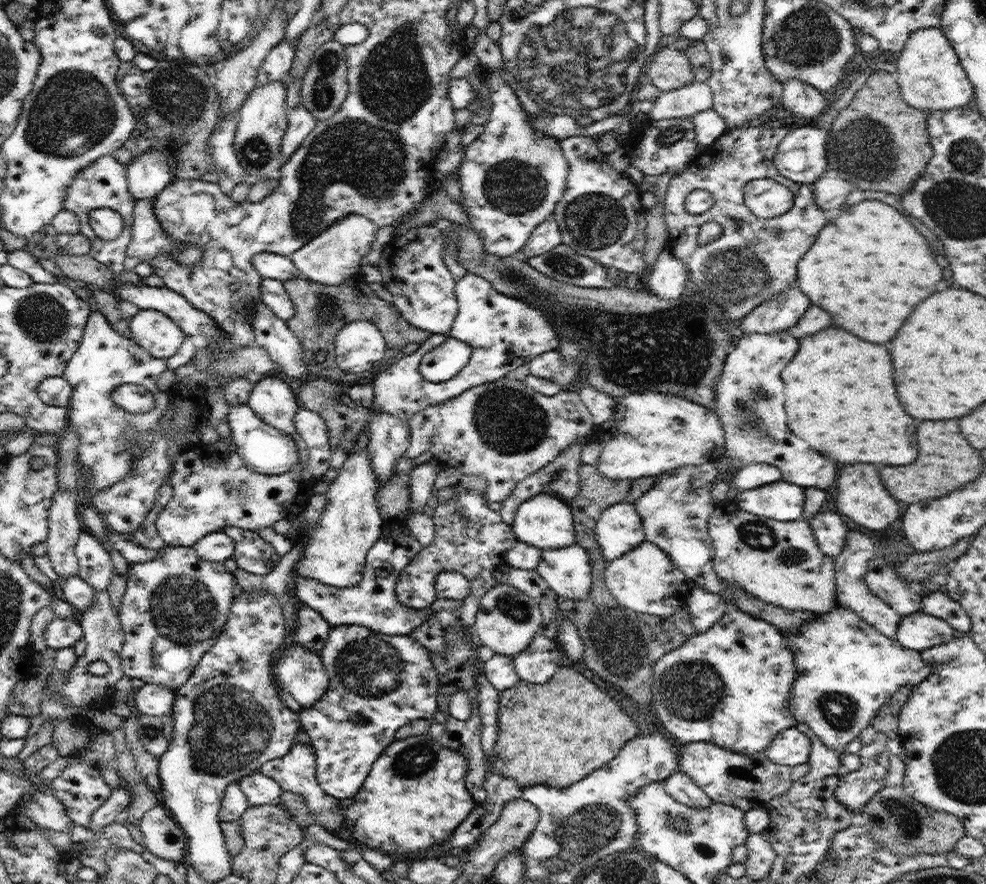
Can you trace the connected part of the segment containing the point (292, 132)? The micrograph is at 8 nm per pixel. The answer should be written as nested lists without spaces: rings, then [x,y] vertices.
[[[302,103],[288,112],[288,116],[289,121],[282,139],[281,153],[285,157],[292,157],[306,136],[314,130],[318,120],[306,110],[306,106]]]

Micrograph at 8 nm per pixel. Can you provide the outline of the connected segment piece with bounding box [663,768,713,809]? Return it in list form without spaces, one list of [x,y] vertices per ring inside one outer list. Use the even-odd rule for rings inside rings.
[[[678,768],[666,780],[663,781],[666,792],[686,806],[700,809],[710,807],[712,799],[698,787],[692,777]]]

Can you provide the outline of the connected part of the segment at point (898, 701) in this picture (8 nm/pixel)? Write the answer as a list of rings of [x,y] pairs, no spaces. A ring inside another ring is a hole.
[[[904,684],[878,710],[873,720],[876,730],[883,732],[889,739],[899,738],[899,716],[901,708],[910,696],[911,687]]]

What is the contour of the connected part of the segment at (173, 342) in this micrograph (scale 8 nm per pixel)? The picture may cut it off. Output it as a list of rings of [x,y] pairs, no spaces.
[[[140,309],[129,321],[132,340],[154,358],[172,357],[184,342],[184,332],[168,315]]]

